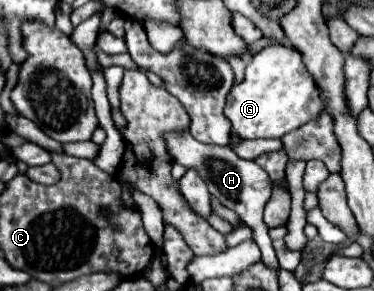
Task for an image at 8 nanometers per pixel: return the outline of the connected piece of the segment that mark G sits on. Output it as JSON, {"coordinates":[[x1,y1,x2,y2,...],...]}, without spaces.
{"coordinates":[[270,44,254,54,246,66,242,84,234,84,224,114,232,122,232,132,246,138,282,138,284,134,318,118,326,110,322,90,302,62,302,54,290,44]]}

